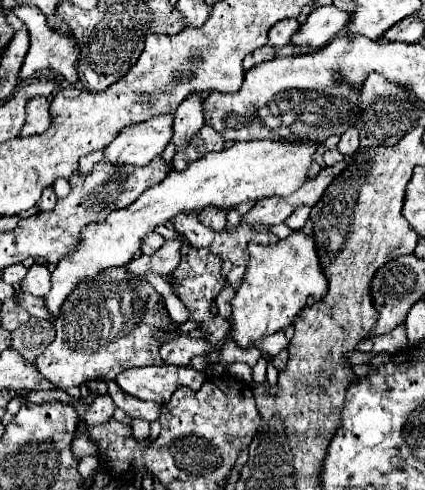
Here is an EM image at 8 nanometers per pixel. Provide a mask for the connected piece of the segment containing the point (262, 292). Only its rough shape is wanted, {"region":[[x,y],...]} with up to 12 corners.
{"region":[[314,235],[248,243],[232,333],[248,347],[292,325],[328,279]]}

